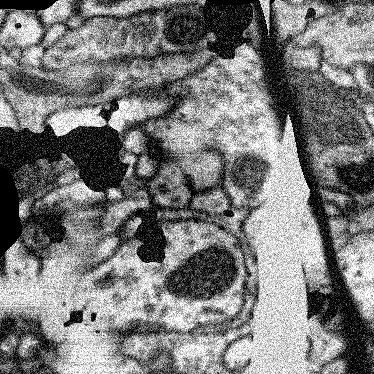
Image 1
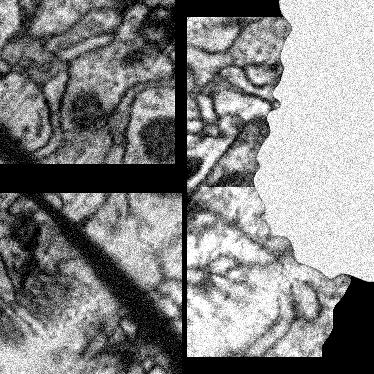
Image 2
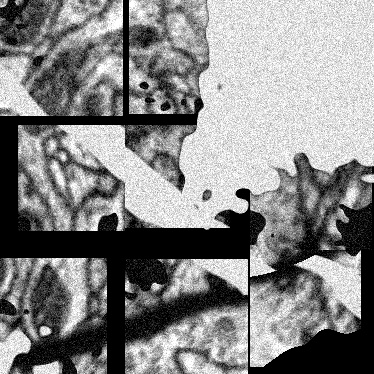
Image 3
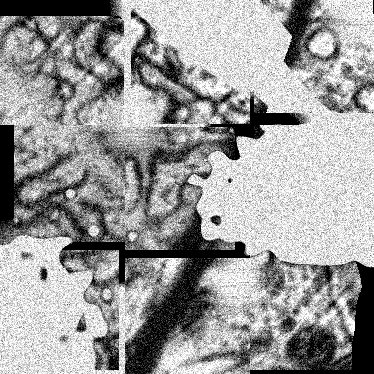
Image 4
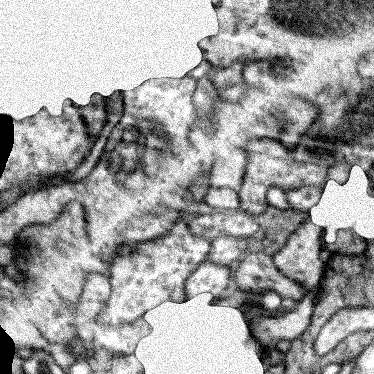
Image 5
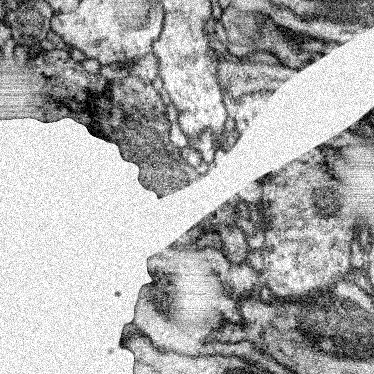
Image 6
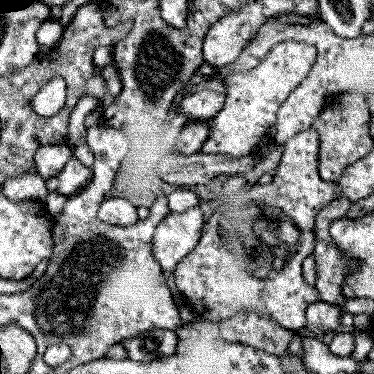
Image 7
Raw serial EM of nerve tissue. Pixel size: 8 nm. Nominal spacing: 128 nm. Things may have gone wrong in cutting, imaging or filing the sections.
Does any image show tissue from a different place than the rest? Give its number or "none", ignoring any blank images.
6

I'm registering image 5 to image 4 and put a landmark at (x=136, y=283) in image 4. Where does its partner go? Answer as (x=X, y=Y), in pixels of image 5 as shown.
(x=183, y=236)

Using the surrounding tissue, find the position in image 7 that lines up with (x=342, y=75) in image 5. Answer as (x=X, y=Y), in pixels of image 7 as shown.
(x=87, y=336)

